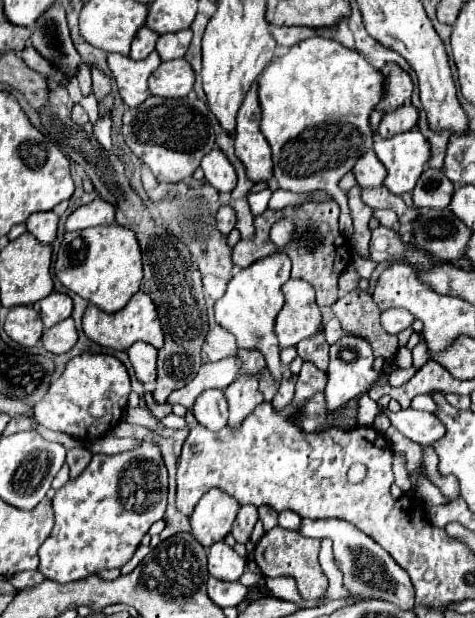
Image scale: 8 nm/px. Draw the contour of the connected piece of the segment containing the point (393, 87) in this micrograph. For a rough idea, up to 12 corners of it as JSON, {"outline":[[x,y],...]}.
{"outline":[[386,64],[380,72],[386,88],[376,110],[404,106],[414,82],[398,64]]}

